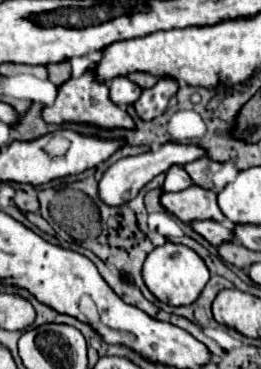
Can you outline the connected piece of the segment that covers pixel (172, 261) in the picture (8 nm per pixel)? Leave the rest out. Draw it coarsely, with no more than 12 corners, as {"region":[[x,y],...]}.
{"region":[[166,242],[144,262],[164,304],[192,304],[210,274],[188,246]]}

